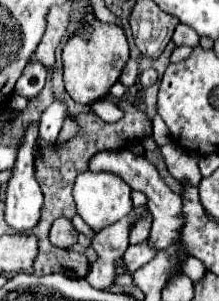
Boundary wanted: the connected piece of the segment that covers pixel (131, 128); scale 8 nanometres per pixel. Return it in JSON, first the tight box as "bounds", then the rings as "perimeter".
{"bounds":[30,99,152,277],"perimeter":[[[120,99],[116,105],[124,111],[124,117],[120,121],[116,121],[116,123],[104,123],[94,113],[80,113],[78,117],[74,117],[74,121],[80,127],[78,129],[78,135],[74,139],[64,141],[62,145],[56,145],[56,143],[48,143],[48,141],[38,139],[38,157],[34,161],[34,171],[36,171],[36,179],[40,181],[40,187],[42,187],[42,193],[44,193],[44,205],[42,205],[42,217],[40,217],[38,225],[30,231],[32,235],[38,237],[38,243],[40,243],[38,257],[34,259],[34,263],[36,263],[34,273],[36,275],[68,273],[70,271],[70,275],[84,277],[88,273],[88,261],[82,255],[78,257],[76,253],[70,253],[68,255],[68,269],[54,269],[60,263],[58,263],[58,259],[52,261],[52,255],[48,259],[48,251],[46,249],[52,247],[50,241],[48,241],[48,231],[50,231],[50,225],[54,223],[54,219],[66,217],[72,220],[74,215],[76,215],[76,205],[74,199],[72,199],[72,185],[74,185],[76,175],[88,169],[90,157],[94,157],[100,151],[116,151],[116,149],[130,147],[132,143],[144,139],[146,135],[152,135],[152,123],[150,123],[148,115],[138,105],[134,105],[128,99]]]}

